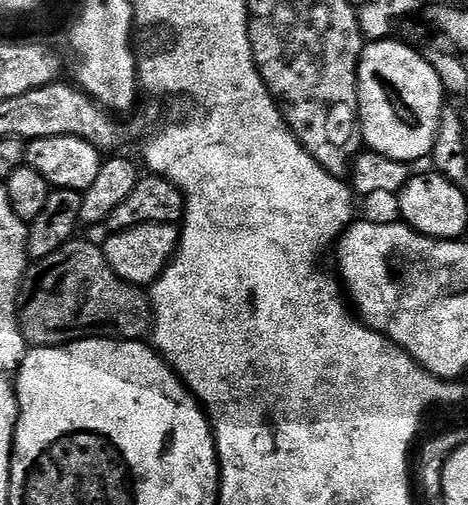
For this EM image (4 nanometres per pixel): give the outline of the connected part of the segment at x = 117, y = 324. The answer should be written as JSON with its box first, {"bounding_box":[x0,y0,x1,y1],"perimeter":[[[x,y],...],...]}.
{"bounding_box":[18,238,151,348],"perimeter":[[[75,238],[59,252],[29,265],[22,282],[18,321],[27,345],[40,348],[76,340],[137,340],[151,331],[149,295],[112,270],[101,247]]]}

